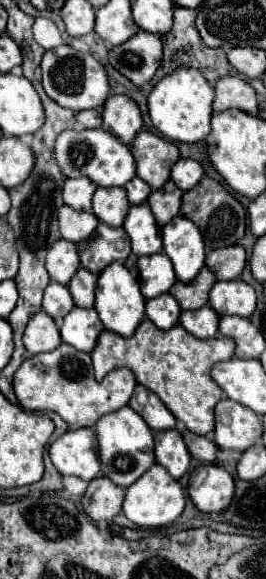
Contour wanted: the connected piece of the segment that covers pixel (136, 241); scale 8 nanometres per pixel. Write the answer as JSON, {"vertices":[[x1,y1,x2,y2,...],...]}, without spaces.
{"vertices":[[138,204,130,208,124,220,124,230,132,240,132,252,136,256,156,254,162,250,162,232,148,204]]}

